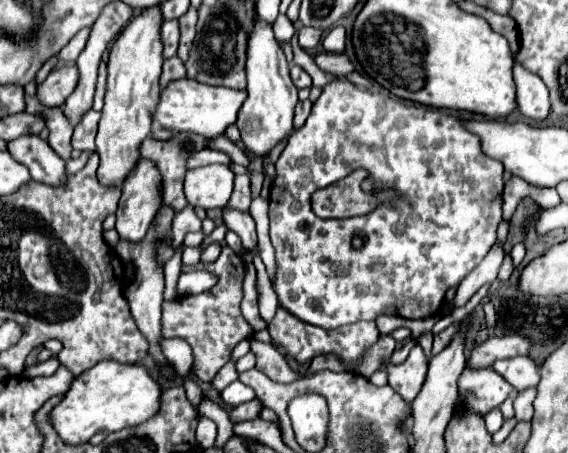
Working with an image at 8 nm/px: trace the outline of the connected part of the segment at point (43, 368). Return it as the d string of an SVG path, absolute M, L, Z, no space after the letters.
M52 356L52 358L48 358L46 362L36 362L36 364L32 364L32 366L26 366L26 370L22 372L26 378L36 378L36 376L50 376L56 368L60 366L60 362L58 362L58 358L56 356Z

